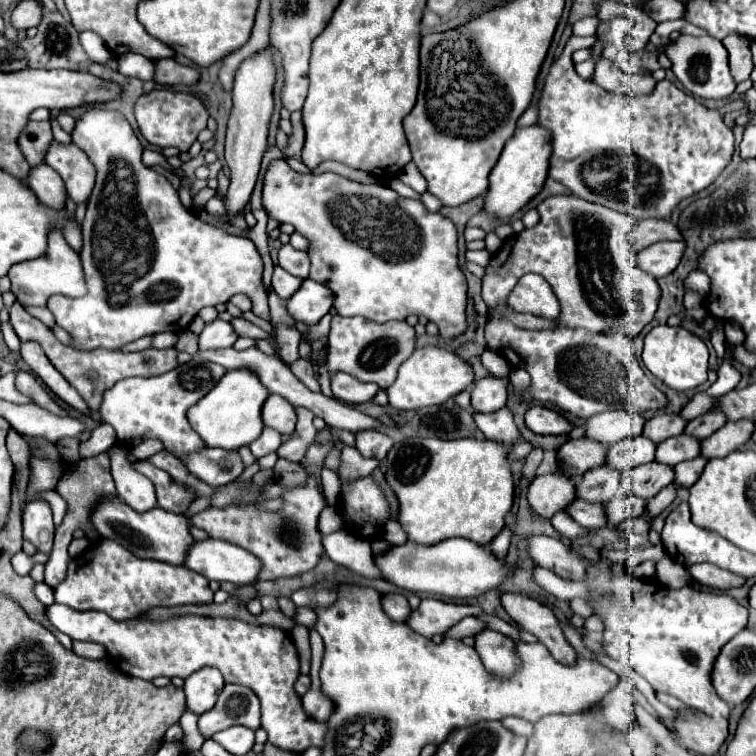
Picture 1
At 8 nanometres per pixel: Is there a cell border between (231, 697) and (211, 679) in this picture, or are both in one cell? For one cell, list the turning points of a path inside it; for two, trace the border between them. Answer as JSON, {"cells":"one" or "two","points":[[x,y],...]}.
{"cells":"two","points":[[199,715],[204,714],[204,712],[207,712],[209,709],[212,709],[216,705],[217,699],[219,698],[221,691],[224,689],[225,683]]}

